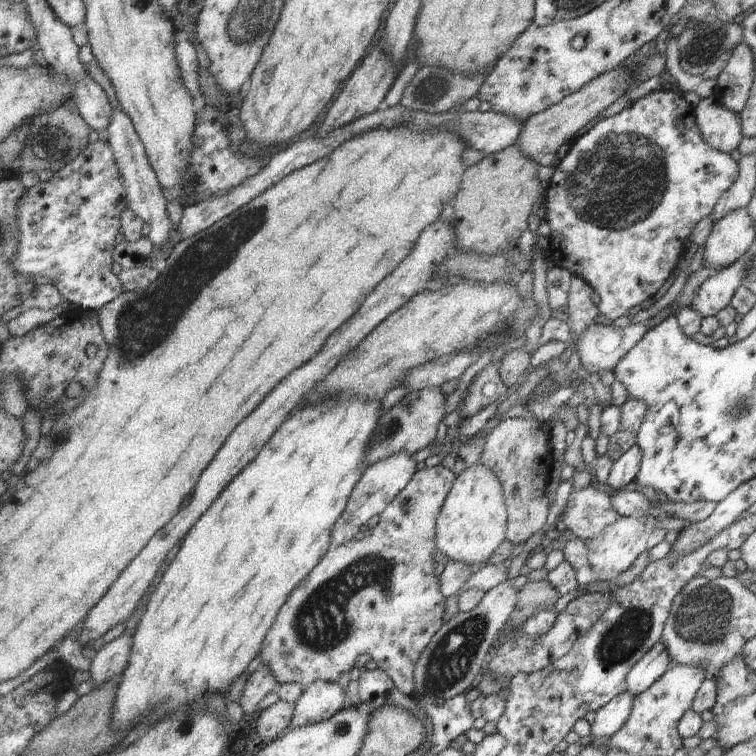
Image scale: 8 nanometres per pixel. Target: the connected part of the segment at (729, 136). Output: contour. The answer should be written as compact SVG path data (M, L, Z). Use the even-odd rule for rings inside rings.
M710 96L700 99L694 115L697 130L709 148L727 154L736 150L742 138L738 114L725 110Z

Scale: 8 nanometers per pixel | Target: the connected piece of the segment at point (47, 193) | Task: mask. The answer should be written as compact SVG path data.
M98 140L88 144L83 153L61 171L54 173L50 181L39 181L34 187L27 189L17 206L21 222L21 240L17 256L9 262L9 266L15 272L27 276L49 278L70 304L81 309L98 311L124 291L120 277L111 270L116 254L115 246L121 239L121 214L129 211L125 180L117 164L109 142Z

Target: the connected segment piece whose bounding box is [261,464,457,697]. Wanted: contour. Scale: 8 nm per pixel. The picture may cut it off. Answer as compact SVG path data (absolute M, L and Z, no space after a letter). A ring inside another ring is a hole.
M440 464L418 470L405 490L380 514L369 537L353 539L327 551L308 578L293 591L293 596L289 596L289 604L281 608L265 637L261 662L273 670L281 685L299 683L307 688L317 680L337 682L343 672L357 664L359 656L369 654L403 694L413 696L417 661L446 623L445 594L441 592L440 578L433 574L433 554L440 551L436 524L456 480L451 469Z

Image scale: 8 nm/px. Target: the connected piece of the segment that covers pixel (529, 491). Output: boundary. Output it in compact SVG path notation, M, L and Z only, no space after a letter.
M504 418L487 436L480 463L485 464L504 486L504 498L508 506L507 540L513 545L529 542L533 534L542 532L547 525L549 508L549 476L555 464L550 436L536 419Z

